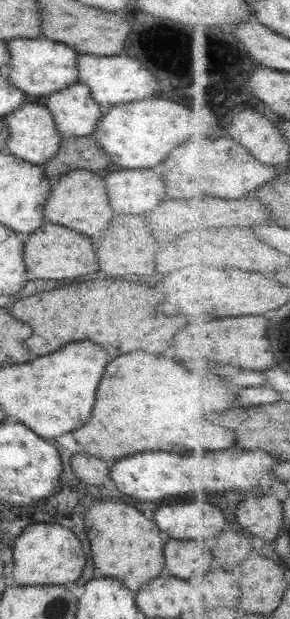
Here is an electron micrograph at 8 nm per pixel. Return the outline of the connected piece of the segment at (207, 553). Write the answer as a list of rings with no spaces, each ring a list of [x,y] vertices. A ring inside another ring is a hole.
[[[167,540],[163,544],[163,558],[165,558],[165,568],[173,576],[181,576],[181,580],[197,576],[197,574],[207,574],[213,562],[213,554],[209,546],[191,542],[191,540]]]

